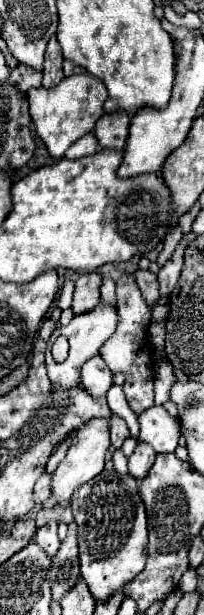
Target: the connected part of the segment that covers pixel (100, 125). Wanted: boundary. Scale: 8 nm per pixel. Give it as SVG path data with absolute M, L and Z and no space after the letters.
M104 114L94 128L94 136L98 138L102 148L112 148L122 152L126 138L128 138L128 126L130 126L130 116L110 116Z

